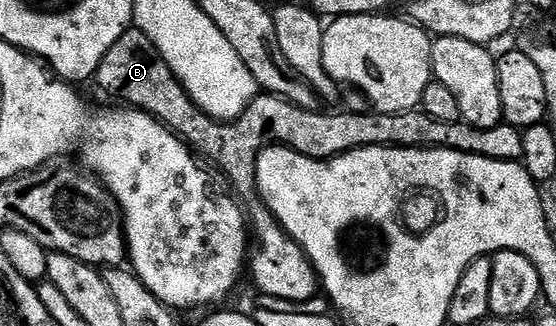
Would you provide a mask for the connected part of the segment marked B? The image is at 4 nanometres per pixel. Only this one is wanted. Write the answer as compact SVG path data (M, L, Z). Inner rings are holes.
M134 27L127 28L121 39L109 47L105 59L101 59L98 81L109 96L119 100L116 102L156 117L176 137L183 138L196 154L220 165L218 168L226 184L232 185L230 188L243 206L249 233L254 241L249 249L249 277L251 273L251 281L260 289L263 297L278 301L314 301L321 286L319 276L303 254L303 248L288 237L259 196L259 189L255 185L255 160L266 145L284 145L286 149L318 161L339 157L354 149L367 149L370 145L397 149L456 149L498 161L519 161L523 155L522 132L506 123L500 123L492 129L478 129L459 121L441 123L422 111L323 113L302 109L283 97L264 92L252 99L247 110L236 121L216 121L195 104L155 44Z

